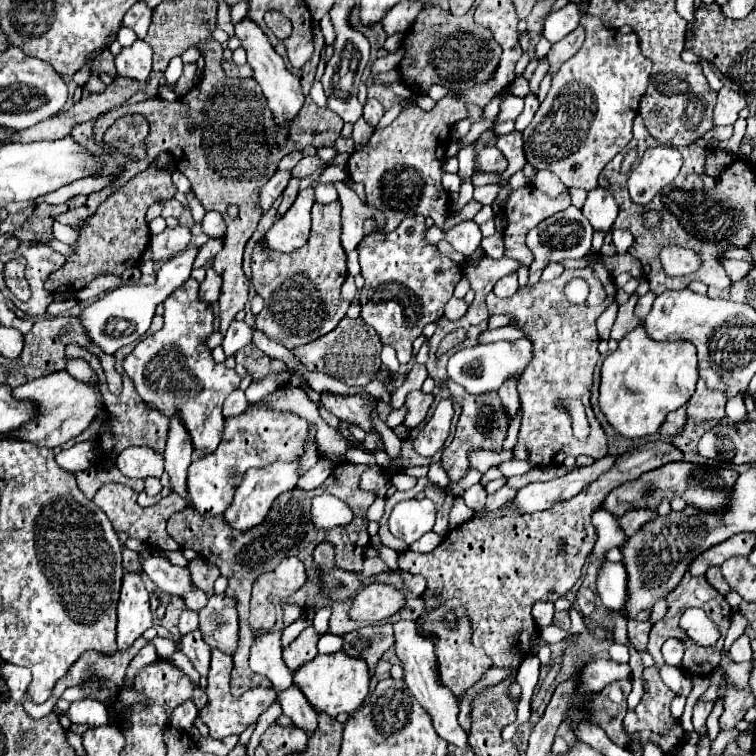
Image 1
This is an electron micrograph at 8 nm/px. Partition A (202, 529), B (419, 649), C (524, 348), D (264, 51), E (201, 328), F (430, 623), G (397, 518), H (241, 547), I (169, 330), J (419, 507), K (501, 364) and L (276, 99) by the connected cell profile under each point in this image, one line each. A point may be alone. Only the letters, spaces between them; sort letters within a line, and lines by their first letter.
A H
B
C K
D L
E I
F
G J

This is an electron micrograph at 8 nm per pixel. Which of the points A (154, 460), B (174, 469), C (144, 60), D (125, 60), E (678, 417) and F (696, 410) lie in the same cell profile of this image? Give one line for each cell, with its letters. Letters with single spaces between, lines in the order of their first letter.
A
B
C D
E
F

